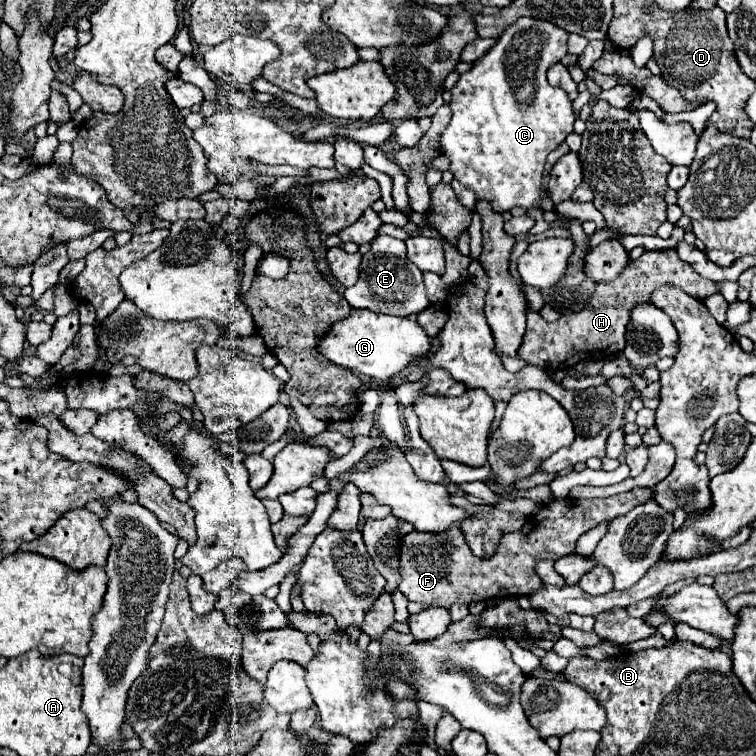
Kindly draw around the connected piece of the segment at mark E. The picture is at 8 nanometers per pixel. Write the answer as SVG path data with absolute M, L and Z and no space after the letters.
M378 236L372 240L370 252L362 256L360 278L354 286L346 288L344 298L352 308L366 308L394 316L418 314L430 306L420 268L414 268L414 264L410 264L410 260L406 258L404 242L390 236Z

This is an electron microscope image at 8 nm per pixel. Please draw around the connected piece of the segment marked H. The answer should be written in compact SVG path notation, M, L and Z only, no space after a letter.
M674 248L644 252L638 260L632 260L630 268L626 268L626 272L622 272L622 276L618 276L618 280L598 284L592 300L584 306L584 310L580 310L576 314L560 316L560 320L556 320L556 322L546 322L538 316L538 312L528 312L526 334L524 334L524 342L518 350L518 356L522 360L542 366L542 368L548 364L574 366L576 362L586 360L586 358L616 356L626 346L624 334L626 334L626 326L628 326L632 308L636 304L648 304L650 294L664 284L678 286L686 294L700 298L700 300L718 292L716 282L706 280L700 274L696 274L690 264L686 264L678 258Z

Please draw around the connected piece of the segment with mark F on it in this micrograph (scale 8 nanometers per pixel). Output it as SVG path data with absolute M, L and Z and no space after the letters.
M634 488L630 492L610 498L594 498L582 502L578 502L576 498L552 500L544 504L536 516L530 516L520 532L504 536L498 552L492 558L476 558L468 548L460 528L450 528L450 532L444 532L442 536L410 532L408 536L404 536L400 548L402 582L398 590L410 602L442 608L448 608L450 604L482 602L488 598L534 594L544 584L534 570L540 560L556 562L558 558L572 554L578 538L590 528L604 520L614 520L616 516L626 514L634 506L646 502L650 496L650 488Z

